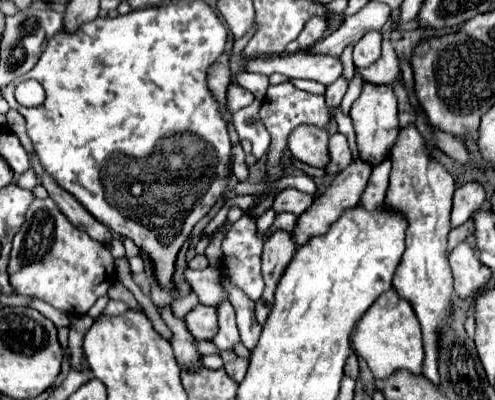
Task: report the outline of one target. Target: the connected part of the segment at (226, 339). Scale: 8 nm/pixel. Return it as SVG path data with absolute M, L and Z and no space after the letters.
M223 302L217 306L219 310L219 332L215 336L215 346L219 350L235 350L235 346L241 342L239 328L235 324L235 310L229 302Z

